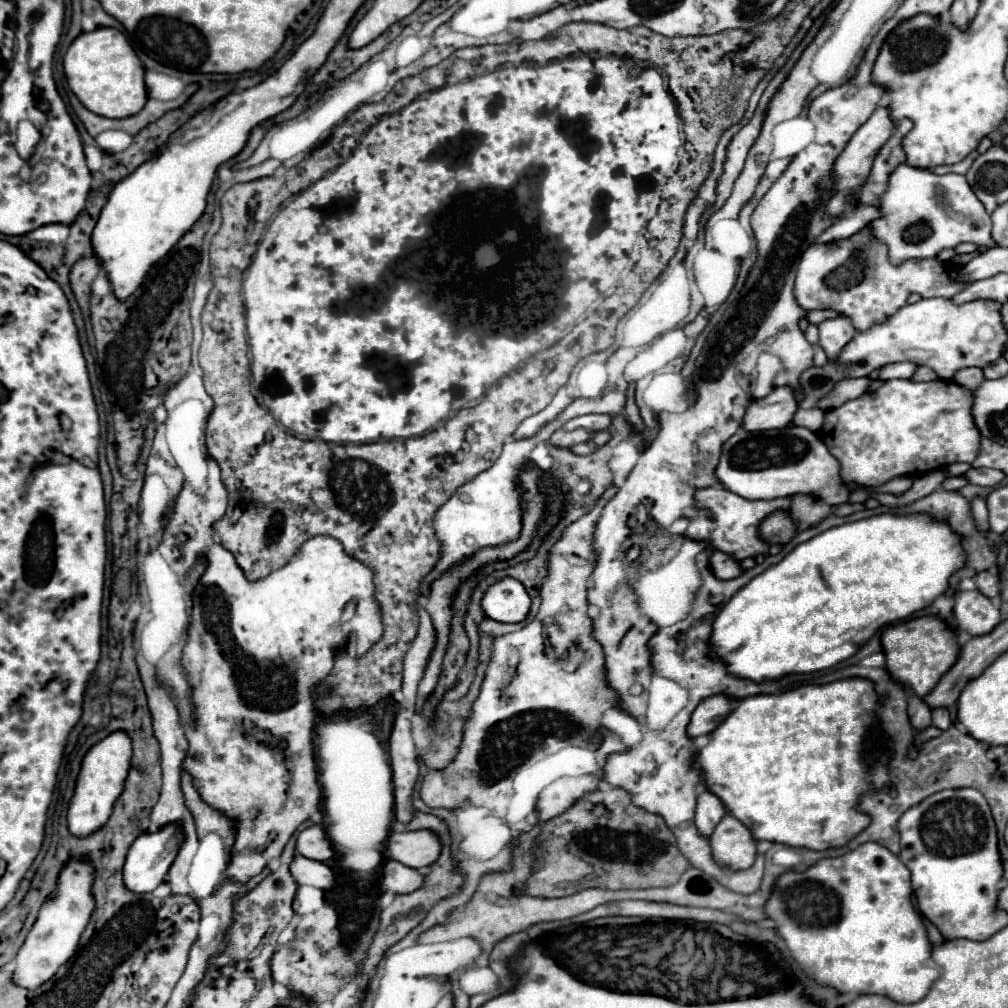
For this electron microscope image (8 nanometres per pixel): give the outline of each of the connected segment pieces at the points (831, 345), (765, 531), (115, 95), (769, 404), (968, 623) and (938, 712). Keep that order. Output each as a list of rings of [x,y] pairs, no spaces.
[[[848,317],[828,319],[818,325],[820,329],[820,345],[826,351],[830,361],[836,361],[842,349],[854,339],[856,329],[852,327],[852,321]]]
[[[776,509],[760,521],[758,537],[768,545],[786,545],[796,535],[796,531],[798,527],[790,509]]]
[[[98,27],[90,33],[80,33],[64,55],[64,73],[72,93],[96,115],[124,119],[136,115],[146,103],[142,61],[118,29]]]
[[[790,385],[776,387],[770,395],[750,403],[742,427],[746,431],[770,431],[784,429],[792,423],[798,411],[798,401]]]
[[[960,591],[954,597],[954,619],[958,629],[978,637],[1000,623],[1000,609],[980,591]]]
[[[936,707],[932,709],[932,725],[940,727],[940,729],[948,729],[952,725],[950,721],[950,711],[946,707]]]

